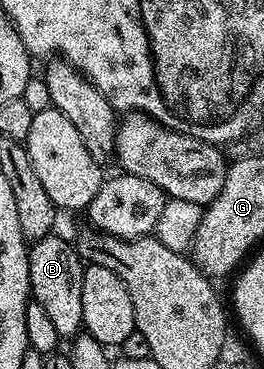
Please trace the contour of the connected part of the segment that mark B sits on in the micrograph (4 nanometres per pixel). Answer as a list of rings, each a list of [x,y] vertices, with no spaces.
[[[53,233],[42,239],[35,240],[28,248],[28,264],[30,265],[30,295],[43,311],[50,317],[51,324],[60,337],[75,337],[81,334],[84,326],[82,317],[82,277],[86,266],[85,260],[80,258],[79,250],[72,247],[64,239],[59,239],[59,234]]]

